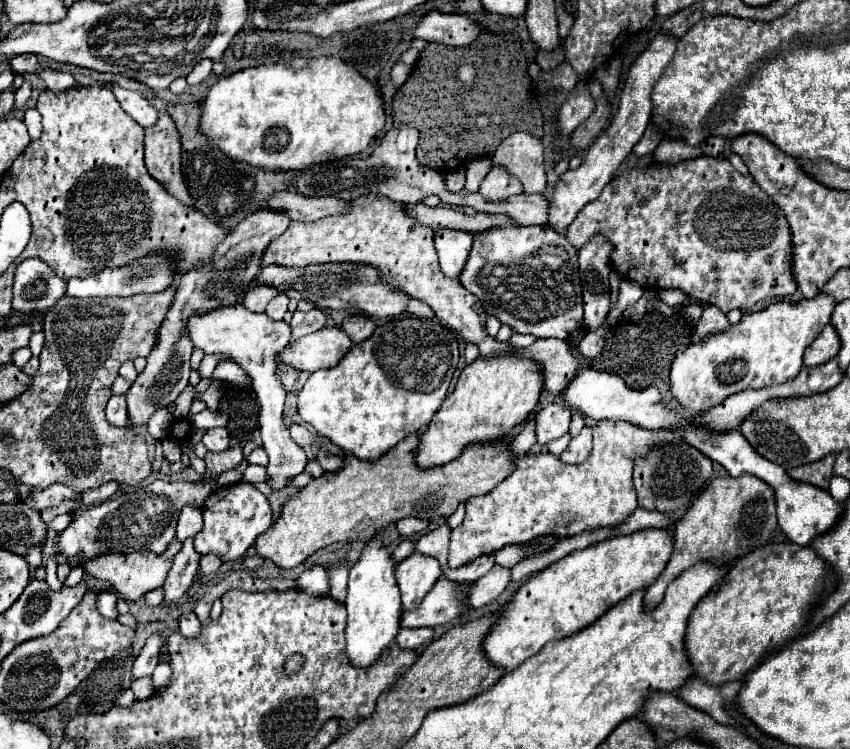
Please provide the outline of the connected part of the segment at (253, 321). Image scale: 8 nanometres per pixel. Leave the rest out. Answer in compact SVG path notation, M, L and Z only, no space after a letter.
M242 304L218 308L202 316L192 316L188 320L188 334L194 342L194 348L202 348L206 354L230 354L232 360L240 364L254 380L254 392L260 404L258 422L260 422L262 444L270 458L270 464L266 468L266 484L272 490L284 490L290 484L290 480L298 476L308 464L304 448L292 442L288 428L284 426L282 406L284 406L286 390L280 378L276 376L276 366L272 366L274 354L288 344L290 332L292 332L290 324L286 324L284 320L276 322L266 314L254 314L246 310Z

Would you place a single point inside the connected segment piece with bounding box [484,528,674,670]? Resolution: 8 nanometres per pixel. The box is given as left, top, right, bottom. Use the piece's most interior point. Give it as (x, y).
(567, 596)

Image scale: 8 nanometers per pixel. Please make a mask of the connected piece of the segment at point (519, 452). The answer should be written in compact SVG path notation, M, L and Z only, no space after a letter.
M528 420L524 430L514 438L514 442L510 444L512 452L516 456L524 456L530 452L530 448L536 444L536 438L534 438L534 420Z

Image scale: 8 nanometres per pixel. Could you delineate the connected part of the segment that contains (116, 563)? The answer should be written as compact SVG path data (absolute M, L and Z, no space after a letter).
M174 538L164 554L154 554L154 552L128 552L128 554L98 554L98 558L68 558L70 568L82 568L88 576L98 578L102 582L108 582L120 596L126 600L136 600L142 594L162 588L164 580L170 572L174 556L180 552L182 542Z

